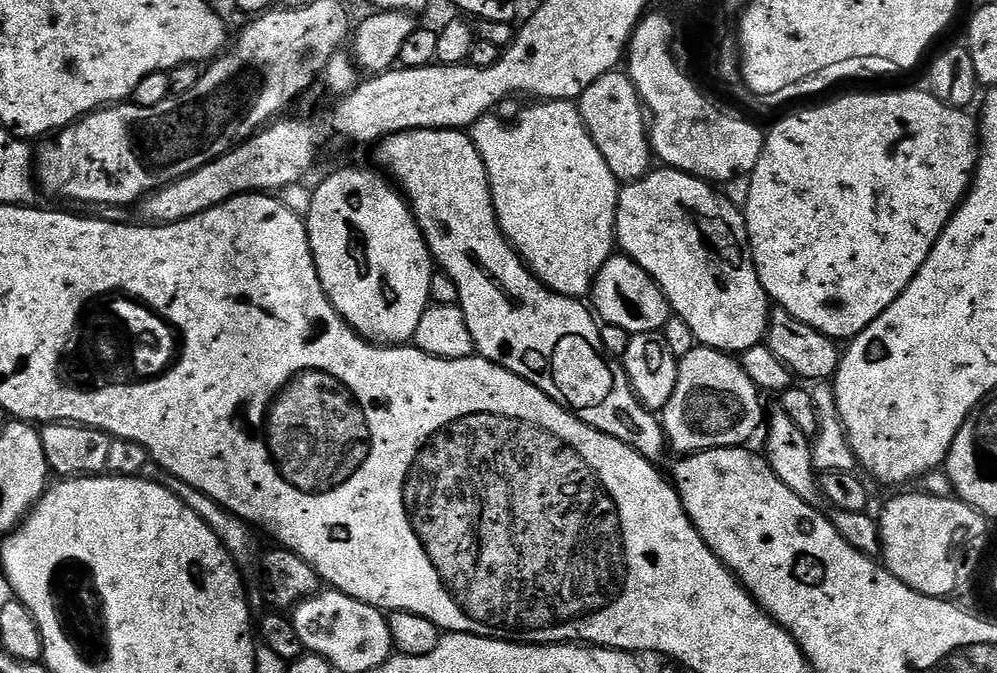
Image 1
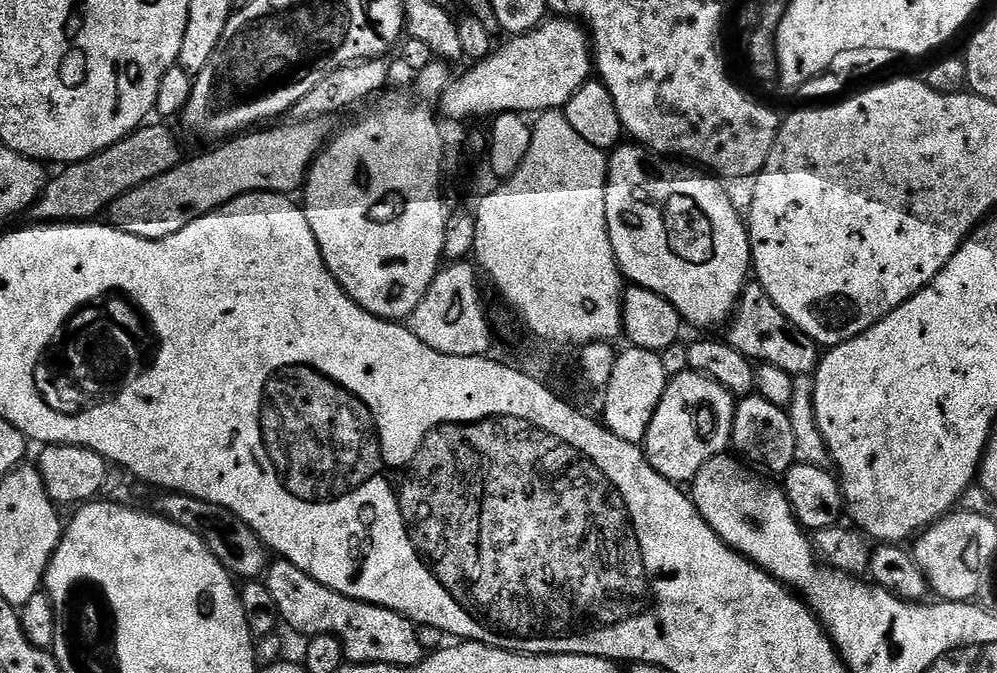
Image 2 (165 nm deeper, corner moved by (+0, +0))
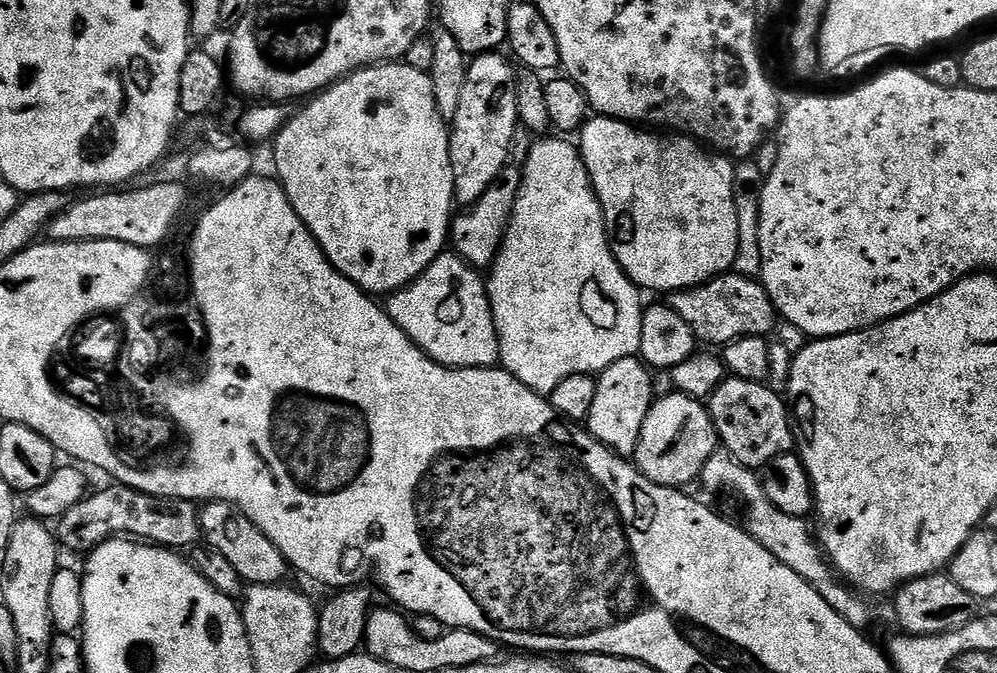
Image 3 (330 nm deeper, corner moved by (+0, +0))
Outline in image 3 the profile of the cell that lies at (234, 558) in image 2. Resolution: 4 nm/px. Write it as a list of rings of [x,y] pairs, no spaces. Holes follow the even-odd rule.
[[[115,482],[109,483],[109,485],[109,488],[104,488],[101,492],[93,491],[85,496],[82,502],[78,502],[78,506],[70,506],[70,510],[66,510],[66,514],[62,514],[59,520],[55,521],[54,535],[61,549],[69,548],[72,552],[87,554],[99,544],[105,544],[108,540],[117,538],[131,538],[137,542],[154,544],[158,548],[173,550],[184,550],[187,544],[196,546],[201,543],[200,517],[197,505],[193,501],[146,494],[142,490],[134,490],[130,486]]]

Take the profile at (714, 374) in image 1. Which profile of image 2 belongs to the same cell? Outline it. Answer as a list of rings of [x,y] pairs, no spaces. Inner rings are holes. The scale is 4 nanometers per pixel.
[[[687,371],[671,377],[662,394],[662,402],[658,402],[658,410],[654,410],[648,436],[642,445],[650,466],[654,466],[654,470],[662,474],[662,478],[671,480],[677,486],[684,486],[695,480],[702,466],[706,466],[706,462],[729,451],[733,443],[732,427],[735,422],[737,403],[737,397],[728,393],[721,384],[697,372]]]

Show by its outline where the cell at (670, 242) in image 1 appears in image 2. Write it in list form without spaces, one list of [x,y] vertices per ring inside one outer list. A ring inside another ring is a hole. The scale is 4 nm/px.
[[[624,142],[608,156],[608,185],[606,186],[606,222],[610,242],[614,246],[616,261],[620,267],[623,279],[635,287],[645,288],[662,298],[666,298],[679,310],[681,317],[688,320],[696,328],[716,328],[727,325],[731,315],[736,311],[736,304],[744,292],[745,284],[749,283],[752,267],[752,243],[748,241],[748,229],[745,217],[734,210],[733,203],[727,197],[725,185],[715,175],[679,176],[672,172],[673,161],[665,158],[635,142]]]

